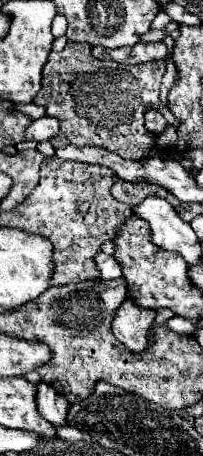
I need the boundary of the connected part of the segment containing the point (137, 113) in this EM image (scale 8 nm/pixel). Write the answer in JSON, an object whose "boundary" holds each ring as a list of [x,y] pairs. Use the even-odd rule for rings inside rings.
{"boundary":[[[68,43],[64,51],[50,53],[50,59],[44,67],[42,89],[34,97],[34,103],[46,107],[46,115],[60,119],[60,133],[50,143],[54,149],[76,145],[76,147],[104,147],[108,151],[116,151],[124,159],[144,159],[144,151],[152,149],[152,135],[144,129],[144,111],[146,107],[158,107],[164,111],[160,103],[160,79],[166,71],[164,61],[150,61],[142,65],[118,65],[110,61],[100,61],[92,57],[92,45],[88,43]]]}

